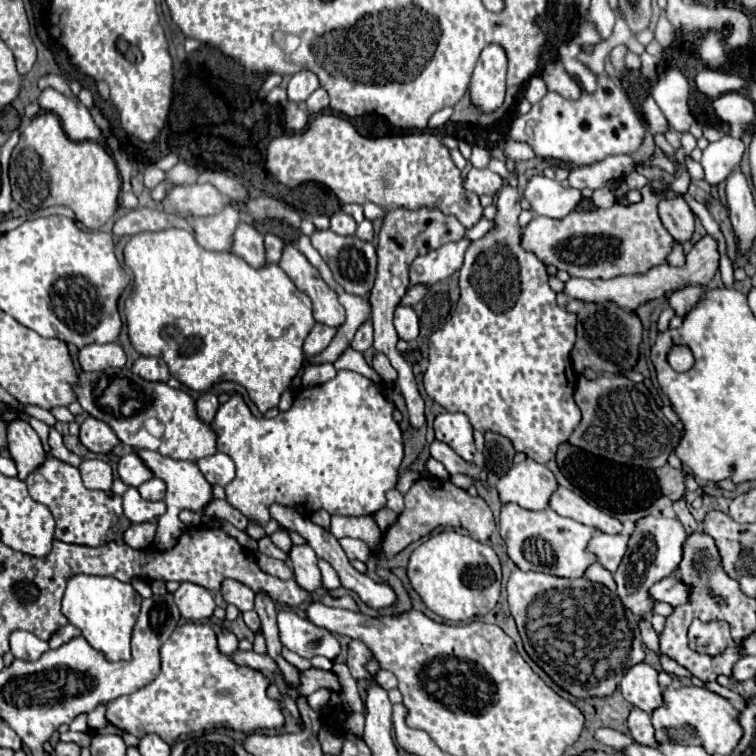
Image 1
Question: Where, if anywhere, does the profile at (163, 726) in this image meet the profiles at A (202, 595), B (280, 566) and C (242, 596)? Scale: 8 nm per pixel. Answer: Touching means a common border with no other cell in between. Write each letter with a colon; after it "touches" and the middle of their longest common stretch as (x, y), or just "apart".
A: touches (197, 620)
B: apart
C: apart

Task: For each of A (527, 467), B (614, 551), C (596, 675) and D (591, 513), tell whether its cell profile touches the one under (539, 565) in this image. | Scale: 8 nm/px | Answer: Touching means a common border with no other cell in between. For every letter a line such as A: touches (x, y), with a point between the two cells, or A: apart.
A: touches (524, 507)
B: touches (592, 551)
C: touches (548, 573)
D: touches (572, 518)

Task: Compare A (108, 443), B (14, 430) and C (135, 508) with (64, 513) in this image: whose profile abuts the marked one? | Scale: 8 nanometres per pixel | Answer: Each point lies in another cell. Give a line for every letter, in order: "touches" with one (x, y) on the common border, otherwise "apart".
A: apart
B: touches (36, 467)
C: touches (123, 511)

